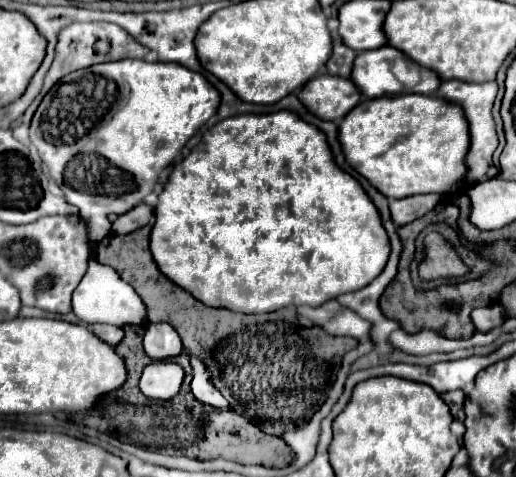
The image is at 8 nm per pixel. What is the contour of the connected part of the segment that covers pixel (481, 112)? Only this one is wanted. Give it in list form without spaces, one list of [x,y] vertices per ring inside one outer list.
[[[447,80],[441,82],[435,96],[443,98],[451,104],[459,104],[465,112],[465,118],[469,122],[469,136],[471,136],[471,144],[469,144],[469,152],[465,158],[465,166],[467,166],[467,174],[465,174],[465,184],[473,186],[481,180],[489,180],[495,178],[499,174],[499,170],[493,166],[491,156],[497,148],[497,134],[495,134],[495,122],[491,116],[491,108],[495,102],[495,94],[497,94],[497,82],[481,82],[481,84],[473,84],[473,82],[461,82],[461,80]]]

